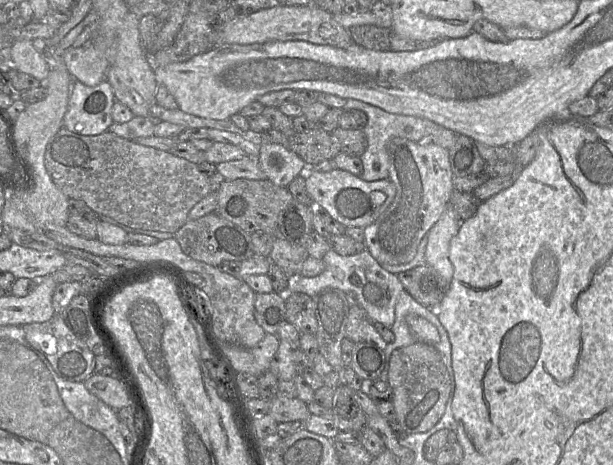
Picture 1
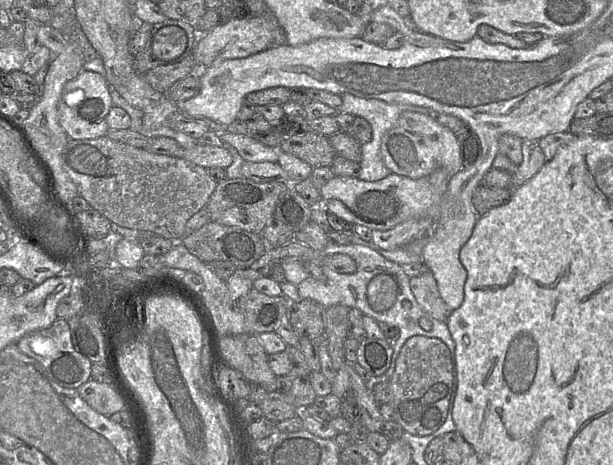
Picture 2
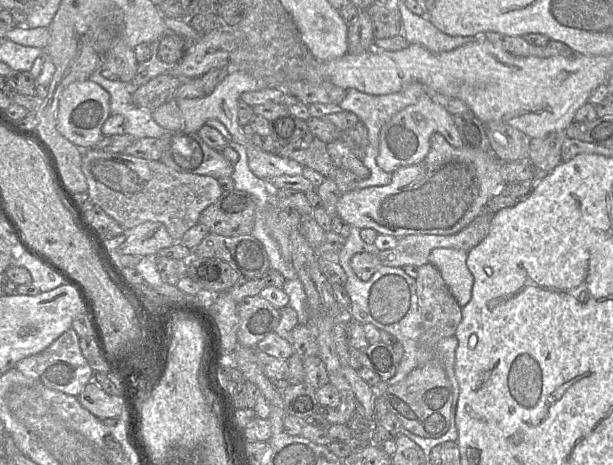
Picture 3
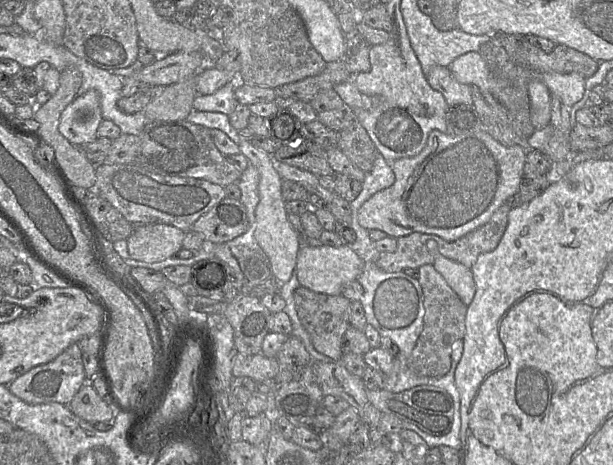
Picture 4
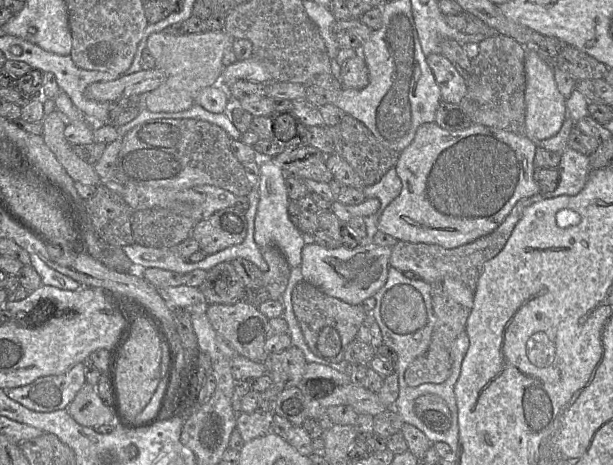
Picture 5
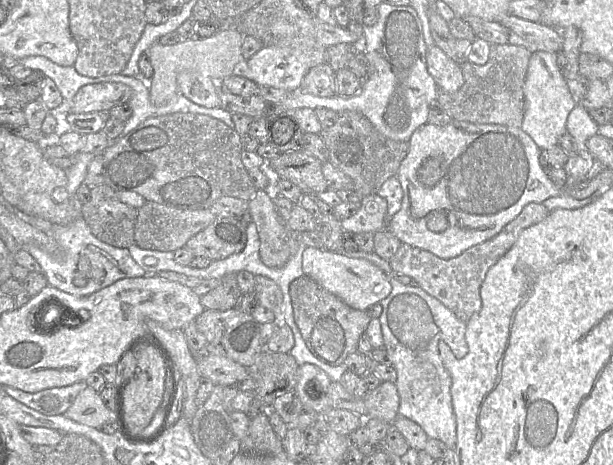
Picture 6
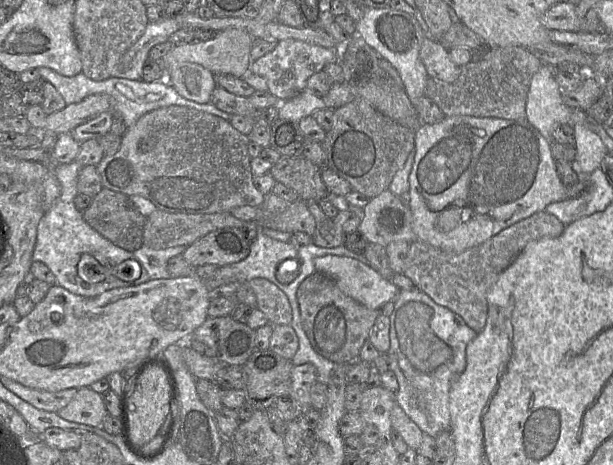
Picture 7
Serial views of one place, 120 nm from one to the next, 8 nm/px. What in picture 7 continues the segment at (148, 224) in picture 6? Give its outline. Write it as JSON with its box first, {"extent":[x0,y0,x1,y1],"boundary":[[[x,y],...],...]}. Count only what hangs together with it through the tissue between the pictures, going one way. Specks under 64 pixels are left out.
{"extent":[143,209,244,249],"boundary":[[[156,209],[147,217],[143,244],[152,249],[189,246],[212,231],[226,227],[240,229],[244,223],[229,212],[187,214]]]}

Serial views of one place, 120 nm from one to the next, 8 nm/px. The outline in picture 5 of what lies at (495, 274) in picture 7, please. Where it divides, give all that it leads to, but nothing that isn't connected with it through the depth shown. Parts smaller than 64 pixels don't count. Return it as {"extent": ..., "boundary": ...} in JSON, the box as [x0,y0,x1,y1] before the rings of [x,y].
{"extent":[389,194,542,293],"boundary":[[[537,194],[519,200],[494,231],[457,248],[446,249],[435,244],[397,241],[395,246],[392,247],[389,265],[400,272],[411,271],[415,273],[419,279],[430,285],[442,284],[444,279],[452,278],[461,281],[474,293],[485,262],[491,260],[501,252],[514,227],[521,219],[524,210],[541,198],[542,194]]]}

